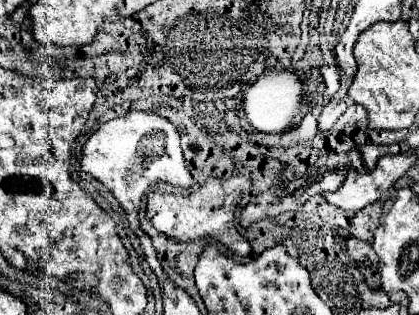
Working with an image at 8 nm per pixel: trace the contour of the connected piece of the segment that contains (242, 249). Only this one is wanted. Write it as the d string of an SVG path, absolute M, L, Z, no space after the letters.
M211 177L201 189L191 195L171 195L171 193L149 193L147 197L147 219L153 227L169 239L179 243L195 241L201 237L213 237L225 247L229 247L235 255L247 257L251 253L251 245L245 237L241 237L235 229L235 209L243 193L249 191L249 179L245 177Z

